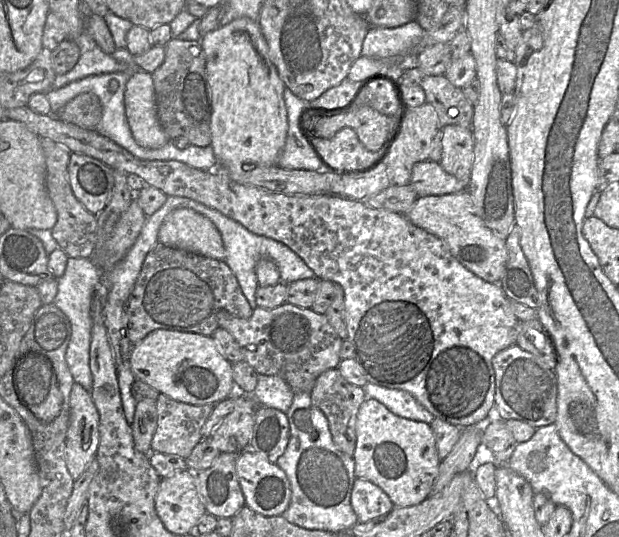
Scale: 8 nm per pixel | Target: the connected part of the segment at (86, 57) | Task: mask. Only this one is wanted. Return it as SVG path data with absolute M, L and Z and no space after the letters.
M96 44L92 48L83 48L76 65L65 74L57 74L53 88L61 88L73 81L89 75L106 74L125 71L128 66L119 63L110 54L105 53Z

